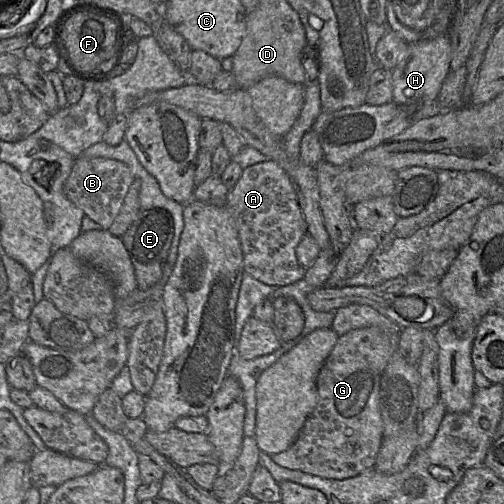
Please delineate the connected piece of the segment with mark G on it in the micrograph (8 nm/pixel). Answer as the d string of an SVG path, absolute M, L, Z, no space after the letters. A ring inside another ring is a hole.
M377 327L359 328L340 336L324 361L317 379L317 403L295 442L285 451L271 455L284 468L327 479L342 480L374 467L383 441L383 421L380 413L381 376L395 352L395 342Z

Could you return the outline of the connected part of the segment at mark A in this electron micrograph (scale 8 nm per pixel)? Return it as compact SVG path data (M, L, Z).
M265 160L242 169L241 175L227 193L226 207L233 216L243 253L244 273L273 286L284 286L303 279L306 268L298 262L295 249L307 232L302 210L293 183L286 172L273 160Z

